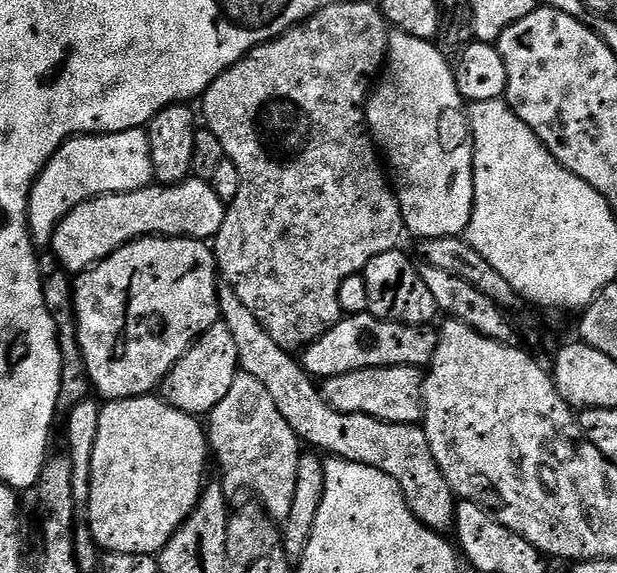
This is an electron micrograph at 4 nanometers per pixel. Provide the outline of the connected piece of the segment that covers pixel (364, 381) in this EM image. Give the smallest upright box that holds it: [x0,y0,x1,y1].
[319,365,425,425]

